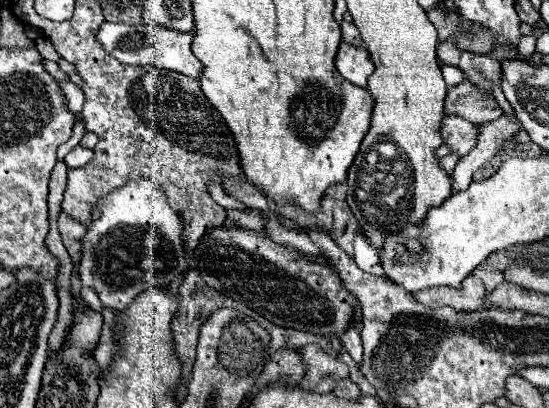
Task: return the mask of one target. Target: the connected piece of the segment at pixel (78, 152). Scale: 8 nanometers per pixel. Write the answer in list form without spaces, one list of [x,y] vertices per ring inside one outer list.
[[[76,146],[74,150],[70,150],[66,155],[66,166],[68,168],[80,168],[82,164],[90,162],[90,158],[92,158],[92,150],[90,148]]]

